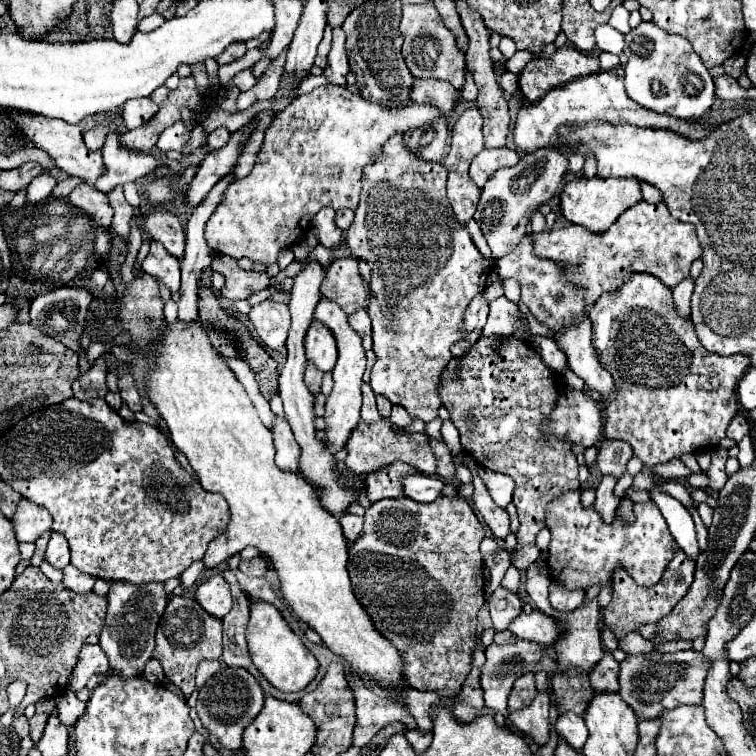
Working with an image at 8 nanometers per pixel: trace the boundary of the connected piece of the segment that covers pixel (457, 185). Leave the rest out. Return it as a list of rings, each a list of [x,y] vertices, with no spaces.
[[[471,105],[469,109],[463,111],[463,115],[459,117],[459,121],[453,125],[451,129],[451,147],[449,147],[449,153],[445,157],[445,167],[449,171],[449,177],[447,177],[447,197],[449,197],[449,203],[453,207],[453,213],[455,213],[455,219],[465,225],[473,213],[475,213],[475,205],[479,201],[479,193],[481,189],[471,181],[469,177],[469,165],[473,161],[473,157],[485,149],[485,143],[483,143],[483,133],[481,133],[481,127],[483,127],[483,117],[479,113],[479,109],[475,105]]]

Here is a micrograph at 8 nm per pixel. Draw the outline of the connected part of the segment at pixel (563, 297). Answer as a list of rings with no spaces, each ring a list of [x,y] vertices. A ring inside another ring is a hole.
[[[525,237],[511,251],[511,255],[503,257],[503,261],[497,261],[495,269],[501,279],[515,279],[521,283],[521,301],[529,307],[529,311],[537,317],[539,323],[549,327],[551,333],[565,327],[571,319],[587,313],[587,309],[589,309],[583,301],[583,289],[575,289],[567,281],[567,277],[563,273],[565,267],[561,263],[553,263],[553,261],[535,257],[529,237]]]

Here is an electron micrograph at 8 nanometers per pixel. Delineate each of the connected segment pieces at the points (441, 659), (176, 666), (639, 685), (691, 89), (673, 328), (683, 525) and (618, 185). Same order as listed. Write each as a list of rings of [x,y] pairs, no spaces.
[[[397,497],[397,499],[377,501],[365,511],[363,533],[359,535],[359,539],[349,549],[347,571],[349,571],[349,577],[351,577],[353,593],[355,593],[357,601],[363,605],[363,609],[367,611],[367,615],[371,617],[375,629],[397,647],[397,651],[403,659],[403,677],[405,677],[407,685],[417,689],[417,691],[433,691],[441,697],[455,697],[459,693],[465,677],[471,671],[471,655],[473,655],[473,649],[475,649],[477,613],[485,603],[485,599],[483,599],[483,587],[485,587],[483,559],[481,559],[481,551],[479,551],[479,545],[485,539],[485,535],[487,535],[487,531],[485,531],[483,523],[479,523],[479,519],[475,517],[469,503],[461,497],[439,497],[433,503],[417,503],[417,501],[411,501],[407,497]]]
[[[171,597],[169,599],[169,603],[165,607],[165,613],[161,615],[157,635],[155,635],[157,645],[155,645],[153,657],[161,661],[165,677],[169,681],[173,681],[185,693],[185,697],[191,697],[191,693],[195,691],[195,669],[197,669],[199,661],[203,661],[203,659],[221,659],[221,635],[223,635],[221,621],[213,615],[207,615],[195,599],[189,599],[189,597]]]
[[[699,651],[627,655],[619,669],[619,695],[639,717],[655,719],[665,709],[675,709],[677,705],[699,705],[705,673],[707,663]]]
[[[643,21],[625,35],[623,51],[629,57],[629,63],[625,65],[625,89],[633,101],[655,113],[673,115],[679,119],[701,119],[707,115],[713,103],[715,83],[687,39],[669,35],[655,23]]]
[[[639,273],[627,281],[615,293],[603,293],[589,311],[593,323],[593,347],[603,367],[615,381],[615,393],[601,397],[605,417],[605,437],[623,439],[631,443],[633,453],[647,465],[667,463],[683,453],[695,453],[697,449],[715,449],[725,437],[725,429],[739,411],[735,397],[735,385],[749,369],[749,361],[743,355],[717,355],[703,349],[693,323],[677,317],[671,305],[671,289],[667,289],[657,277]]]
[[[653,487],[647,491],[653,501],[657,503],[657,507],[661,509],[667,525],[669,525],[669,531],[671,535],[677,539],[679,547],[693,559],[697,561],[701,549],[699,549],[699,543],[697,543],[697,535],[695,535],[695,523],[687,511],[687,507],[677,501],[675,497],[671,497],[669,493]]]
[[[593,177],[593,179],[573,179],[569,183],[565,183],[561,195],[559,195],[559,207],[563,217],[569,223],[581,225],[585,229],[589,229],[591,233],[603,233],[611,223],[615,223],[615,219],[629,209],[631,205],[641,201],[641,193],[639,193],[639,183],[635,179],[601,179],[601,177]]]

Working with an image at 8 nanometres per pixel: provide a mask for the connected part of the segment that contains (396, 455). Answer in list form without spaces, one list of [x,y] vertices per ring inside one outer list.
[[[379,419],[377,423],[371,423],[371,425],[359,423],[347,441],[347,451],[349,453],[347,453],[345,465],[349,471],[357,475],[371,473],[371,469],[381,469],[383,465],[389,465],[391,461],[403,461],[425,475],[435,475],[435,455],[429,447],[429,437],[425,433],[397,435],[391,429],[389,419]]]

